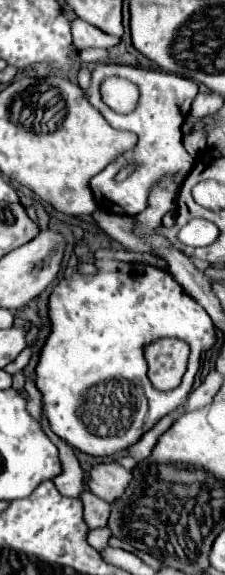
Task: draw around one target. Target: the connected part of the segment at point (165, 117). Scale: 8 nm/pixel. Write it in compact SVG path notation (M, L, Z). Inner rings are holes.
M96 65L92 71L92 87L90 87L90 103L102 113L102 117L110 123L110 127L120 129L120 131L132 131L138 141L132 151L124 151L108 163L106 169L102 169L90 183L94 199L98 203L98 209L114 215L138 215L140 211L146 209L148 195L154 185L162 183L168 177L184 177L194 165L194 159L186 153L182 145L182 133L180 127L184 119L188 117L190 105L194 97L198 95L198 85L186 77L174 75L174 73L162 73L162 71L150 71L150 69L138 69L138 67L126 67L126 65ZM106 77L124 77L130 83L134 83L140 89L140 99L138 107L132 113L120 115L112 111L108 105L102 103L100 99L100 85ZM126 163L138 163L138 169L124 179L122 183L114 181L114 175L118 169ZM100 193L100 195L98 195Z

